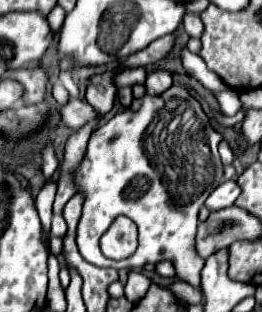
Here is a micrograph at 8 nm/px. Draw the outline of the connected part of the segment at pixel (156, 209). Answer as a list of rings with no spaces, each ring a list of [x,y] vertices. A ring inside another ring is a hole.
[[[180,84],[170,86],[160,96],[144,96],[144,102],[138,110],[124,110],[116,116],[112,116],[108,122],[96,128],[92,132],[88,150],[76,170],[76,184],[78,192],[86,196],[82,218],[78,224],[78,248],[86,262],[94,266],[112,266],[116,270],[130,268],[138,270],[146,264],[158,264],[162,260],[170,260],[176,266],[176,278],[188,282],[198,292],[200,288],[200,272],[204,266],[204,260],[198,256],[194,238],[198,228],[198,210],[202,208],[204,200],[210,196],[210,192],[224,182],[222,174],[222,162],[218,156],[218,142],[222,140],[222,134],[218,134],[206,114],[200,108],[200,102]],[[116,216],[128,216],[138,226],[138,250],[124,260],[110,260],[100,250],[100,238],[108,230],[108,226],[114,222]]]

